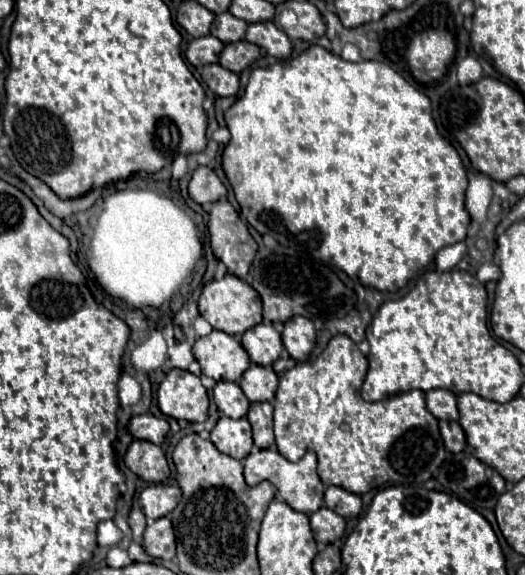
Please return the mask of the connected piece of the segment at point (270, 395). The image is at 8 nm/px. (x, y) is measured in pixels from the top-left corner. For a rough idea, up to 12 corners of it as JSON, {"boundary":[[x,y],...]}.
{"boundary":[[251,364],[239,386],[251,402],[271,402],[279,378]]}

